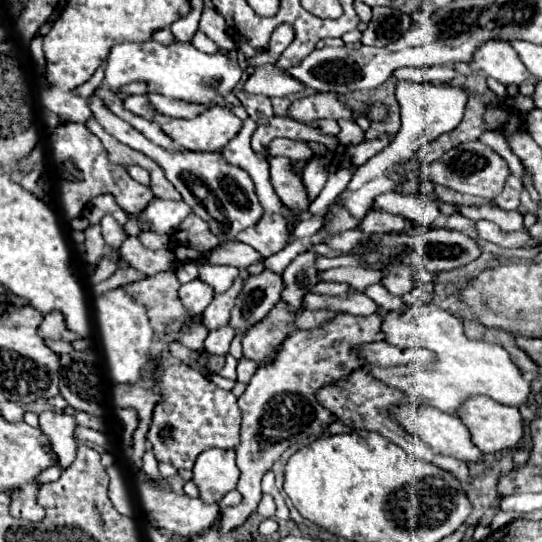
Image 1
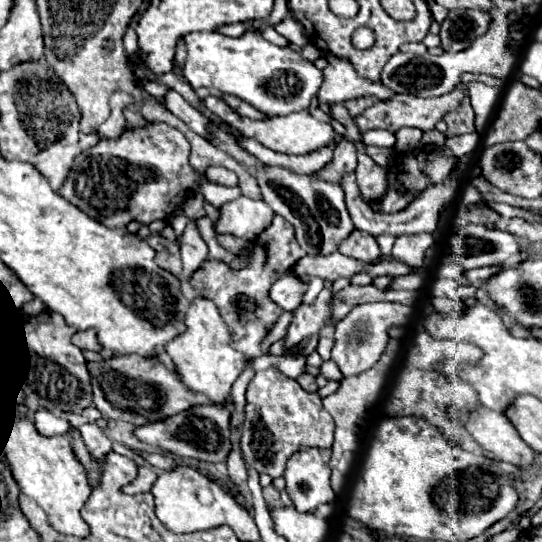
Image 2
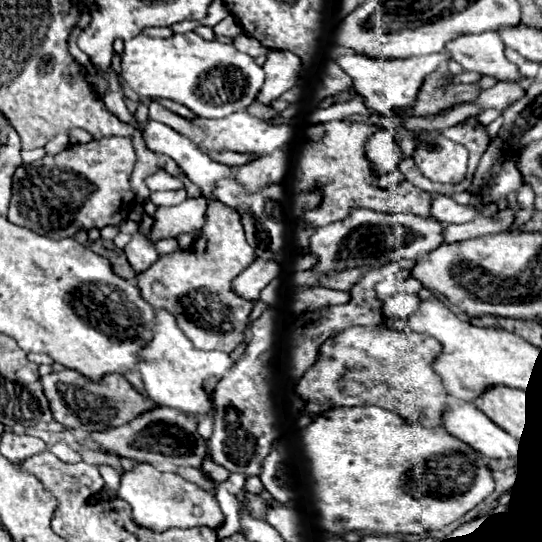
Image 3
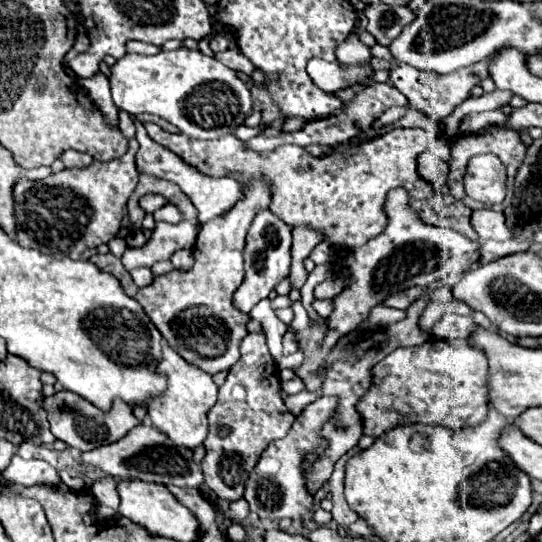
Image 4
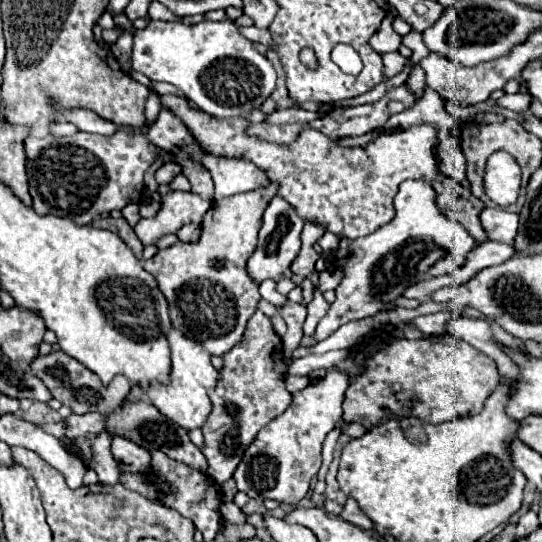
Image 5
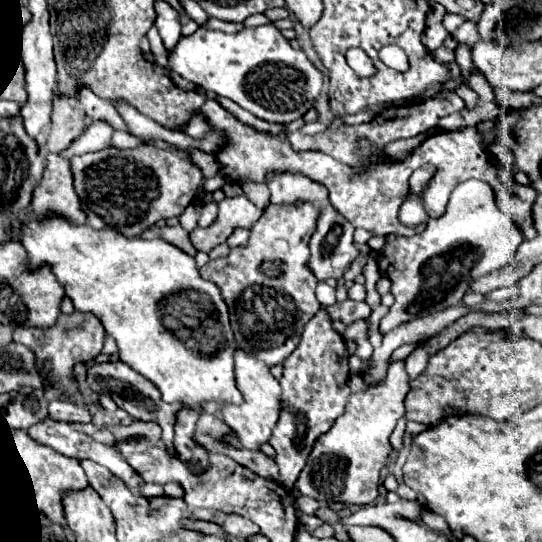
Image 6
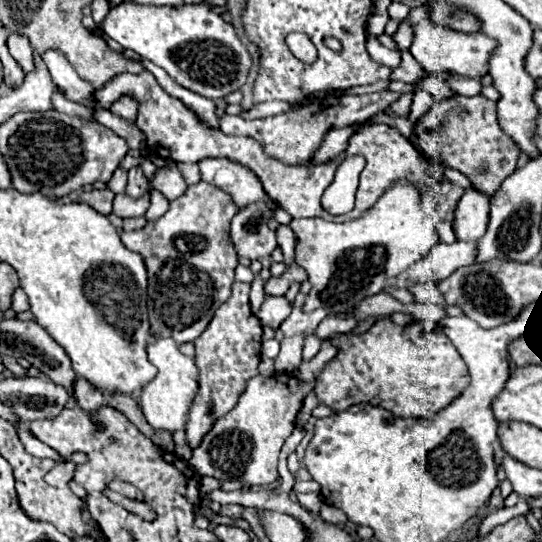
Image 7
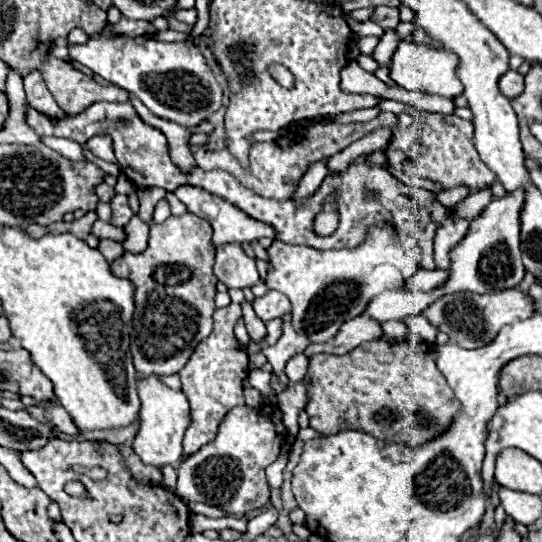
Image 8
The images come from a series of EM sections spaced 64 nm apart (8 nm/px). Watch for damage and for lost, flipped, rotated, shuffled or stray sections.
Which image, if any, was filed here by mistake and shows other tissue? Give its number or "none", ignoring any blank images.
none

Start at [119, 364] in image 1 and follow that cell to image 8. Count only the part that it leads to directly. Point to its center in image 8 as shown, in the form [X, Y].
[165, 416]

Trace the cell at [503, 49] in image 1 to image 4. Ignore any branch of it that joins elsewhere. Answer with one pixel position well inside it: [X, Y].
[510, 70]

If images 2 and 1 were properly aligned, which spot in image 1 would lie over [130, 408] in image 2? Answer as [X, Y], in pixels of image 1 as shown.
[91, 394]

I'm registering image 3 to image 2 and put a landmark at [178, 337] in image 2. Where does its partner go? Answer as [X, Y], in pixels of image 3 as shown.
[137, 345]

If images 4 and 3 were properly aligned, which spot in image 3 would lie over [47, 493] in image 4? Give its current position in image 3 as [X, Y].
[41, 471]

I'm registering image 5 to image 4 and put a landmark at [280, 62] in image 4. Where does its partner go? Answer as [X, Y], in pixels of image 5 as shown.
[308, 45]

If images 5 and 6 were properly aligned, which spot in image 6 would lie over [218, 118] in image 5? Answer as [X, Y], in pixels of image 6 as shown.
[268, 124]

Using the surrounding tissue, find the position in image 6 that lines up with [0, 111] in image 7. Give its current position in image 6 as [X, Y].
[68, 153]

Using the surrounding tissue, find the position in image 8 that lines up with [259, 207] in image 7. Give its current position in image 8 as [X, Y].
[240, 235]

